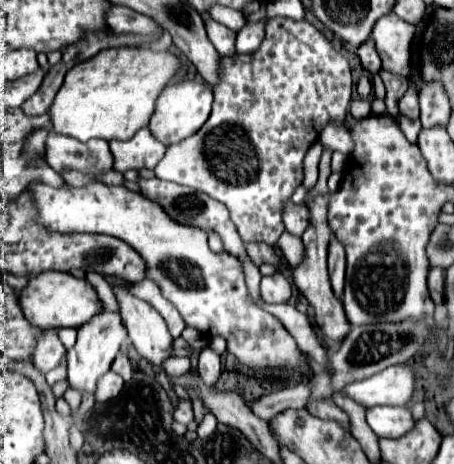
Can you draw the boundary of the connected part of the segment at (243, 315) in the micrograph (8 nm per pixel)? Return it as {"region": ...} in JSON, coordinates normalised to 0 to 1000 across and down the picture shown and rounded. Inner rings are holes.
{"region":[[[68,392],[55,409],[81,448],[77,478],[99,496],[130,504],[236,504],[293,530],[328,573],[324,599],[350,612],[359,638],[390,659],[412,703],[447,720],[482,716],[496,724],[500,754],[553,797],[588,802],[597,793],[645,793],[667,806],[681,802],[672,763],[654,750],[628,703],[548,647],[531,565],[509,547],[465,543],[447,496],[399,487],[377,474],[350,440],[275,401],[200,392],[174,405],[156,397],[117,405],[95,392]]]}

